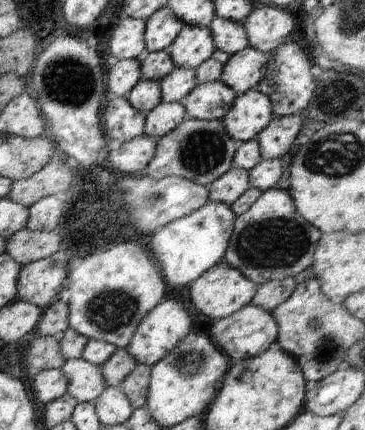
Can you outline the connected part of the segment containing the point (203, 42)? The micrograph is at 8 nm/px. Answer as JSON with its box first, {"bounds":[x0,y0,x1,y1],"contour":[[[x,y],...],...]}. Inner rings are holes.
{"bounds":[164,25,215,70],"contour":[[[185,25],[164,51],[176,67],[195,70],[210,59],[215,50],[208,28]]]}

